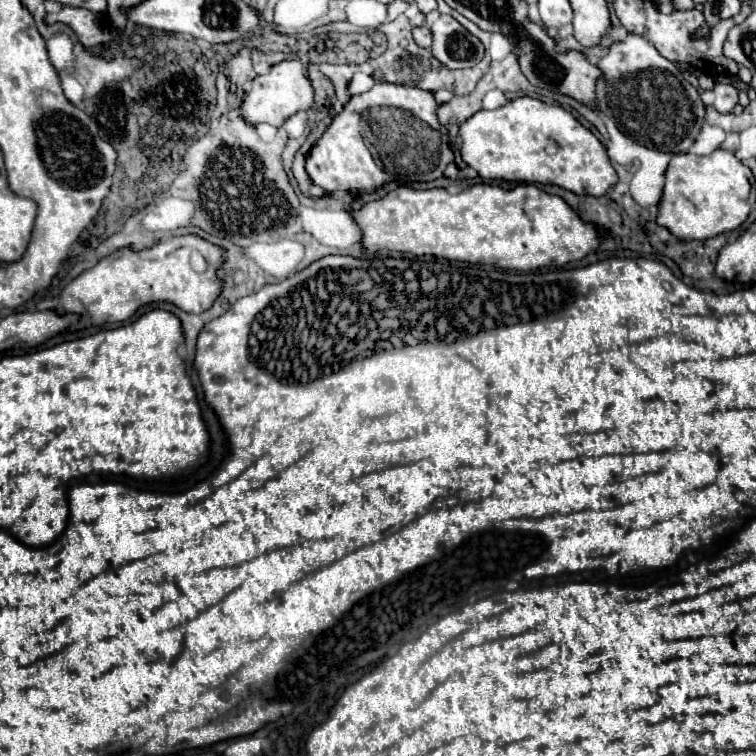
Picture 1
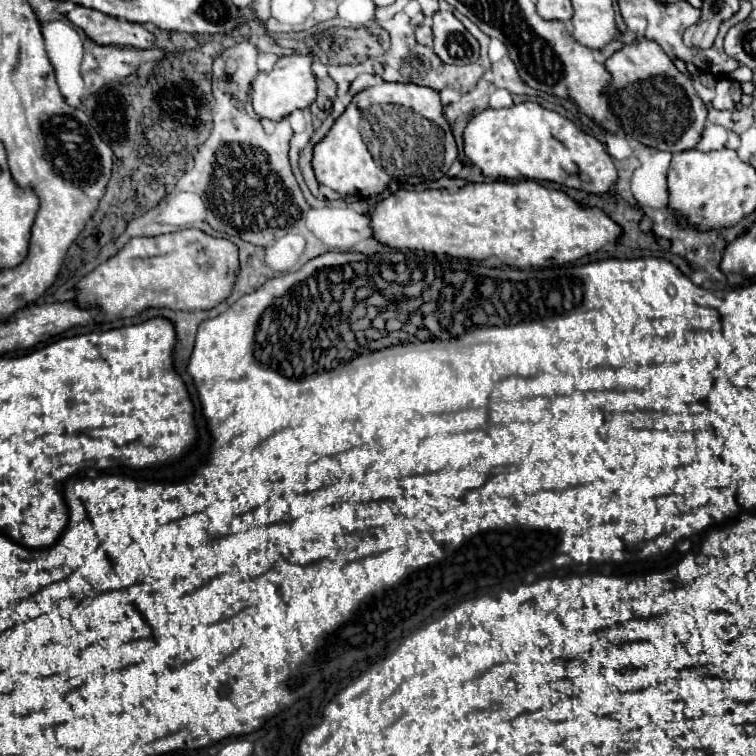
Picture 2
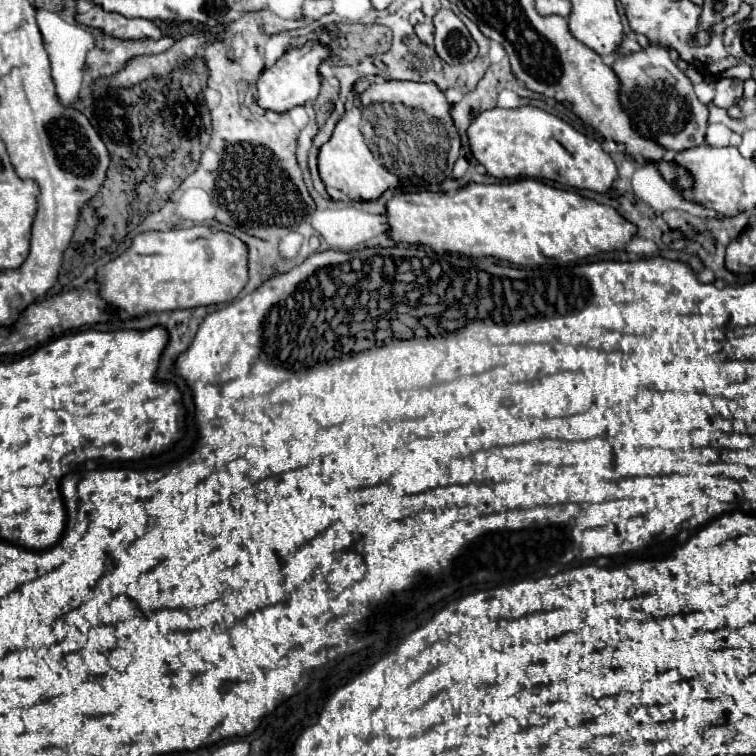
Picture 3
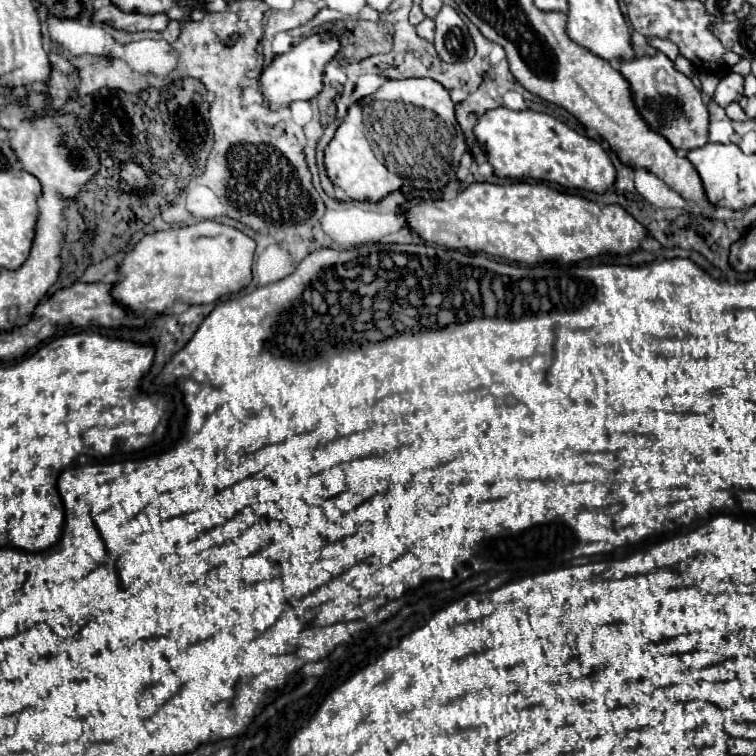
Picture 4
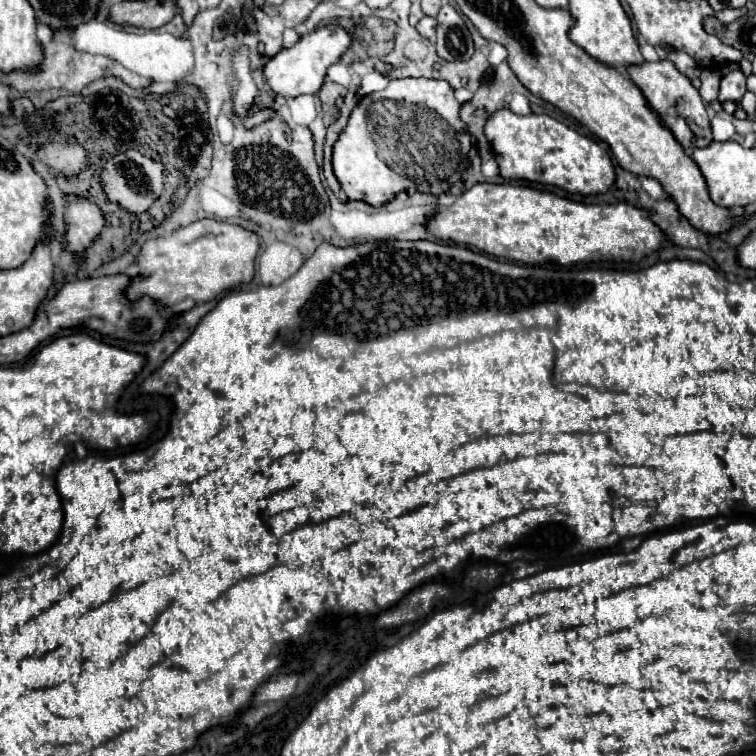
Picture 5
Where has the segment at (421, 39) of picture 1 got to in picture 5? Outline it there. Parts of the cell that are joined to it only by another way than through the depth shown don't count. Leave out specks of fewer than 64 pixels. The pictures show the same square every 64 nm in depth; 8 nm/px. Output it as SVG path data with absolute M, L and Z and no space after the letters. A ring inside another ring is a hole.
M424 16L420 22L418 22L418 32L424 36L424 38L428 38L428 40L434 40L434 36L436 36L436 20L432 18L432 16Z

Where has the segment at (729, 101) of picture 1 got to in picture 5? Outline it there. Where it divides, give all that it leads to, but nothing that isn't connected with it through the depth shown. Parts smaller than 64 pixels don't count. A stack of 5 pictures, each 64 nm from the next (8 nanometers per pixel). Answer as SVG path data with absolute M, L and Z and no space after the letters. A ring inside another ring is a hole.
M732 70L728 72L722 82L720 82L720 96L718 100L720 102L726 102L726 100L740 100L746 92L746 76L742 74L742 70Z

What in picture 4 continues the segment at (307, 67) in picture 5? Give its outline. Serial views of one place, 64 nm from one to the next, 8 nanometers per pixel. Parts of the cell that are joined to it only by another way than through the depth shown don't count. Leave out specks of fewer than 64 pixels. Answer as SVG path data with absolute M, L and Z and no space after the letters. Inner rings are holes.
M322 32L322 34L312 34L304 38L300 44L296 44L290 52L276 56L262 72L260 84L262 84L262 94L266 96L270 106L280 106L280 104L290 104L294 100L310 100L318 96L322 90L322 76L324 76L324 66L340 52L342 42L340 36L332 32Z

